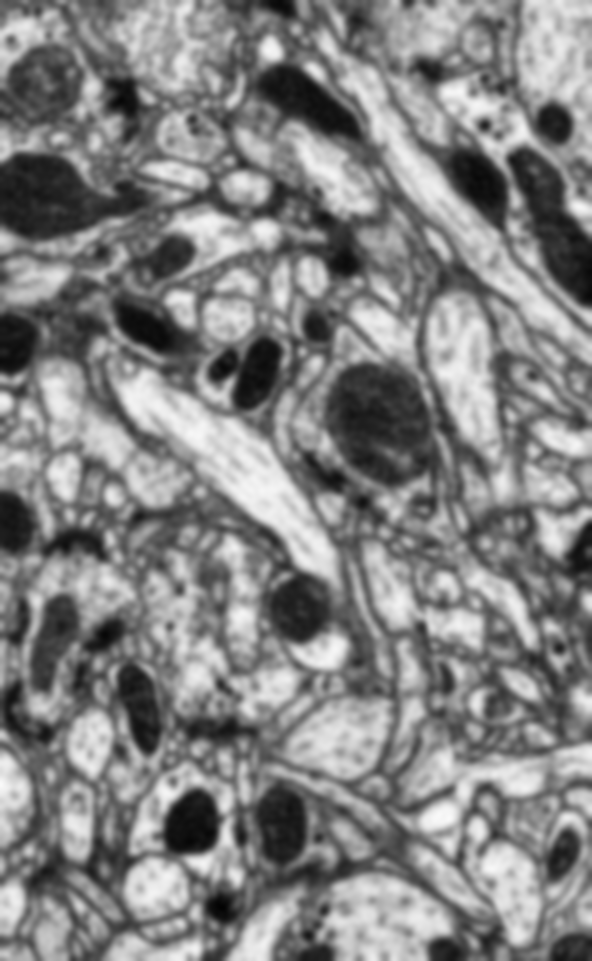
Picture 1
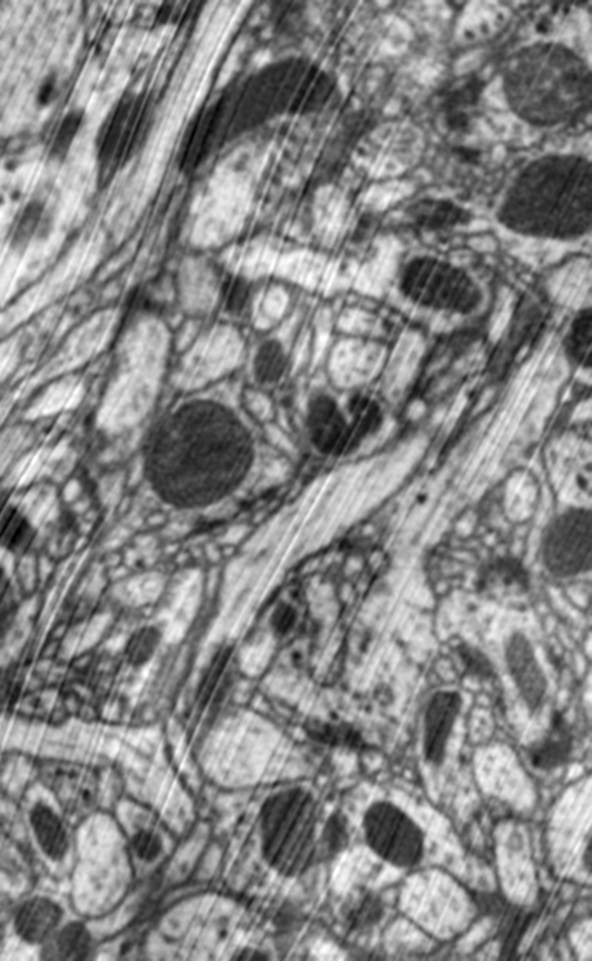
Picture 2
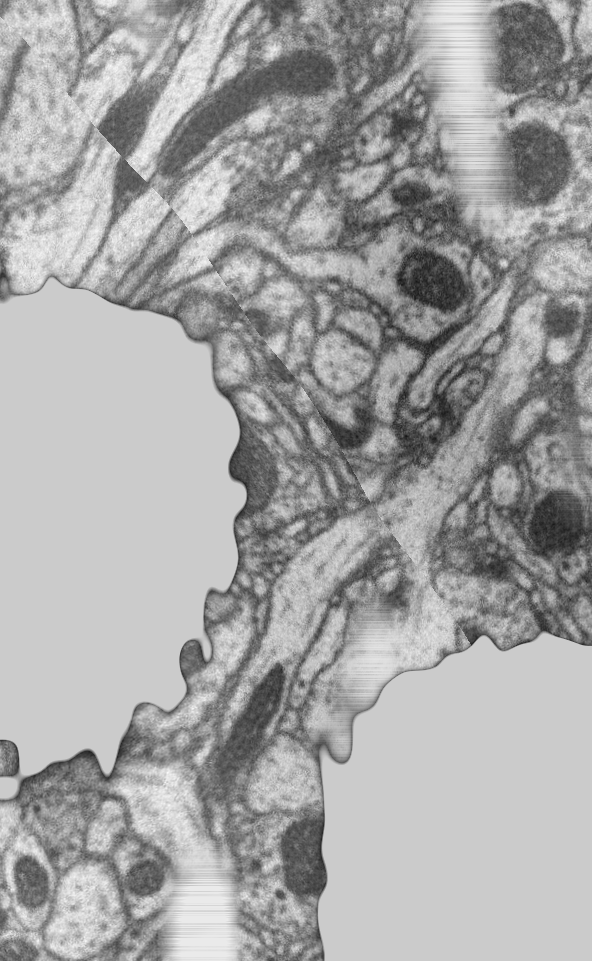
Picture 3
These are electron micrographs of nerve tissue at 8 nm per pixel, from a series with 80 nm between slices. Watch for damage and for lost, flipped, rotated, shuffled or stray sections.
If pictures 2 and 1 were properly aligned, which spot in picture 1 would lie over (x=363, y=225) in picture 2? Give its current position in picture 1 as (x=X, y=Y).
(x=221, y=202)

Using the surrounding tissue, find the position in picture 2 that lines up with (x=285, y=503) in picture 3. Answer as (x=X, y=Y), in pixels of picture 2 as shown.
(x=252, y=486)

